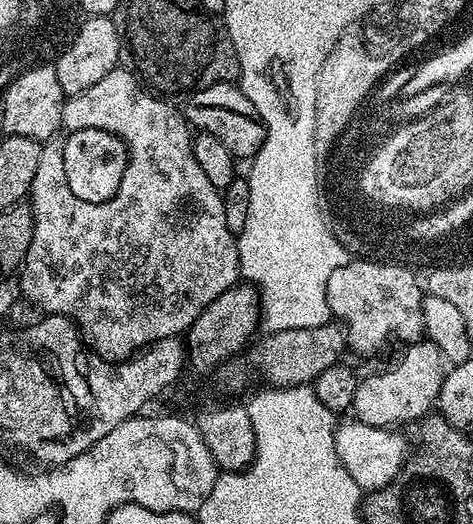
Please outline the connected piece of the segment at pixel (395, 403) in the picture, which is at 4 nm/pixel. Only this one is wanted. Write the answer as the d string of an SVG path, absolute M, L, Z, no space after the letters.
M420 340L406 347L403 359L392 370L363 378L353 396L354 421L384 428L403 428L406 422L418 423L436 409L445 373L443 354L430 340Z

